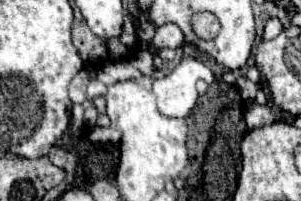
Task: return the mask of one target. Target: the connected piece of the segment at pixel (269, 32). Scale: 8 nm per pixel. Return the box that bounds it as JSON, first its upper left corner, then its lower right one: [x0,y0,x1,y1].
[262,19,282,41]

